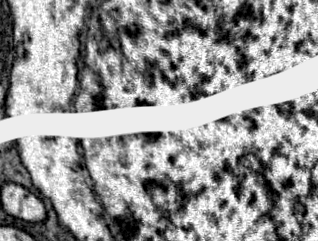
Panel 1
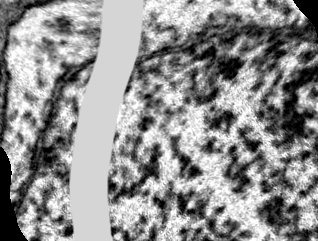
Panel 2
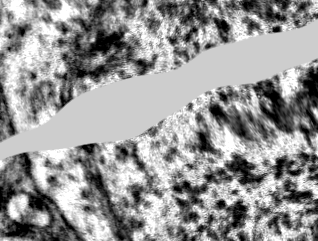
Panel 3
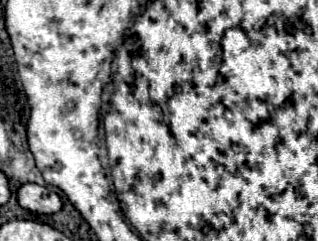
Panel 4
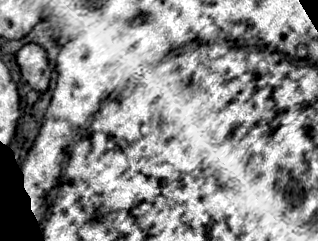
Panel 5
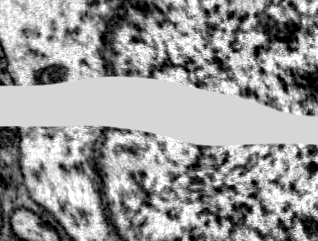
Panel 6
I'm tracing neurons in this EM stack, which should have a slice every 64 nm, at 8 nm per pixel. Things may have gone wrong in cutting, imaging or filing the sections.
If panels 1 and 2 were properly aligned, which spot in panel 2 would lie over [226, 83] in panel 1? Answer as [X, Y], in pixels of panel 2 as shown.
[246, 168]

